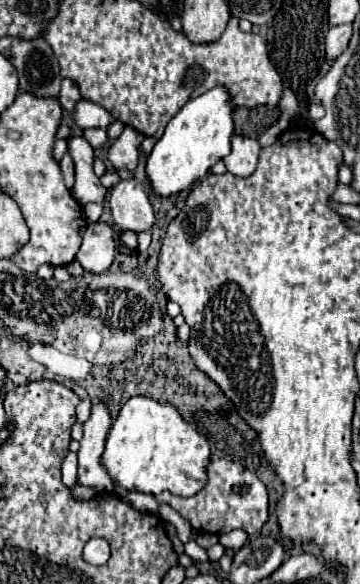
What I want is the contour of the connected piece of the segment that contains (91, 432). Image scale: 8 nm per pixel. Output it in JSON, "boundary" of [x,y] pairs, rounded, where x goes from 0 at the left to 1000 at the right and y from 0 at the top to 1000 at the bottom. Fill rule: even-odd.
{"boundary":[[[261,690],[250,717],[233,724],[233,748],[217,769],[217,830],[244,830],[272,844],[311,841],[317,834],[317,824],[283,796],[283,772],[311,721],[300,693]]]}

